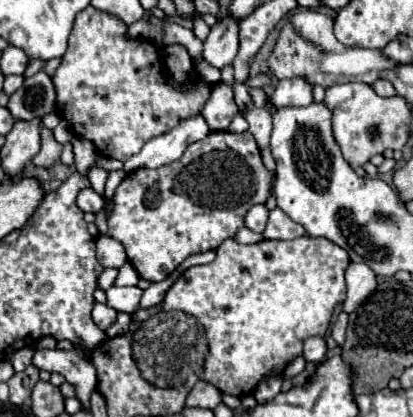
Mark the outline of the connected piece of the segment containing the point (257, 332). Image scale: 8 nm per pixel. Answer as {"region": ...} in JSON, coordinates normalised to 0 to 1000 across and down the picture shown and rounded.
{"region":[[[726,568],[726,573],[707,573],[707,578],[630,578],[615,588],[581,588],[567,573],[547,573],[528,597],[523,597],[523,621],[504,635],[479,635],[479,640],[460,640],[455,650],[446,650],[436,659],[436,669],[412,688],[412,698],[402,703],[397,722],[392,722],[392,746],[441,746],[470,765],[484,770],[484,779],[499,794],[504,808],[504,851],[494,861],[494,880],[499,880],[499,899],[504,914],[528,928],[538,942],[557,942],[571,952],[596,952],[615,938],[615,928],[630,918],[630,909],[659,890],[683,890],[717,851],[731,847],[731,823],[741,808],[751,803],[785,803],[794,779],[799,779],[799,760],[809,736],[838,717],[838,679],[833,679],[833,650],[847,635],[847,616],[843,607],[818,592],[814,583],[785,573],[785,568]]]}

